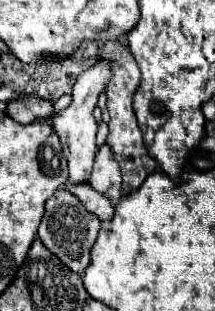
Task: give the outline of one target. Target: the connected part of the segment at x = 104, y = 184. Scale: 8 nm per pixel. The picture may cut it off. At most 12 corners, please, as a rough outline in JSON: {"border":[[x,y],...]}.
{"border":[[100,146],[88,180],[116,202],[122,198],[120,166],[110,146]]}

